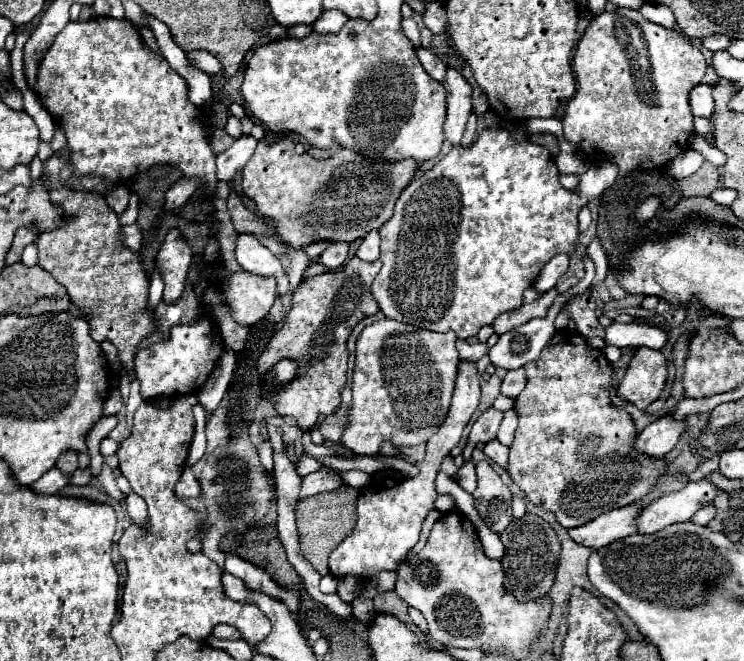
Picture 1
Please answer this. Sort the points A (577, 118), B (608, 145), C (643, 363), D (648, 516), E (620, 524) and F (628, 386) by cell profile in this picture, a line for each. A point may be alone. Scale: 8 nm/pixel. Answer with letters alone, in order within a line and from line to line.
A B
C F
D
E

